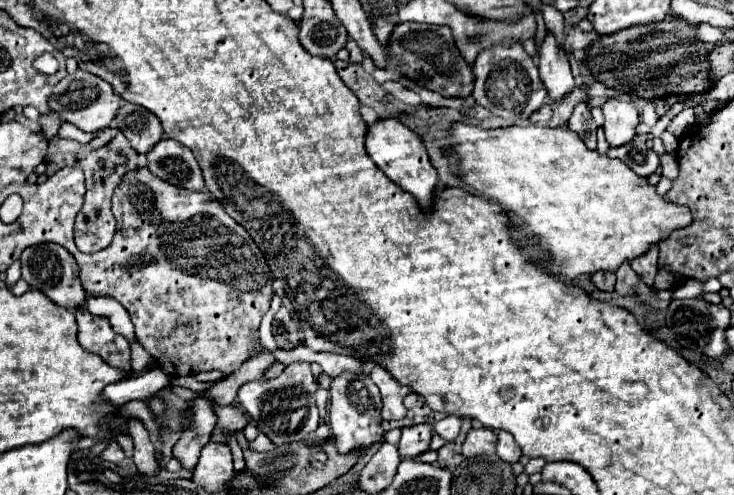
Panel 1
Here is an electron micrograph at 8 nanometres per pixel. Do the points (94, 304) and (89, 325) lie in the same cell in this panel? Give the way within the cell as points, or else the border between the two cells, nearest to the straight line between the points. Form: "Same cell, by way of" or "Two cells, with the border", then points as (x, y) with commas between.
Two cells, with the border (87, 311), (94, 316), (106, 317), (112, 325), (112, 330), (116, 334), (121, 334), (129, 341)

